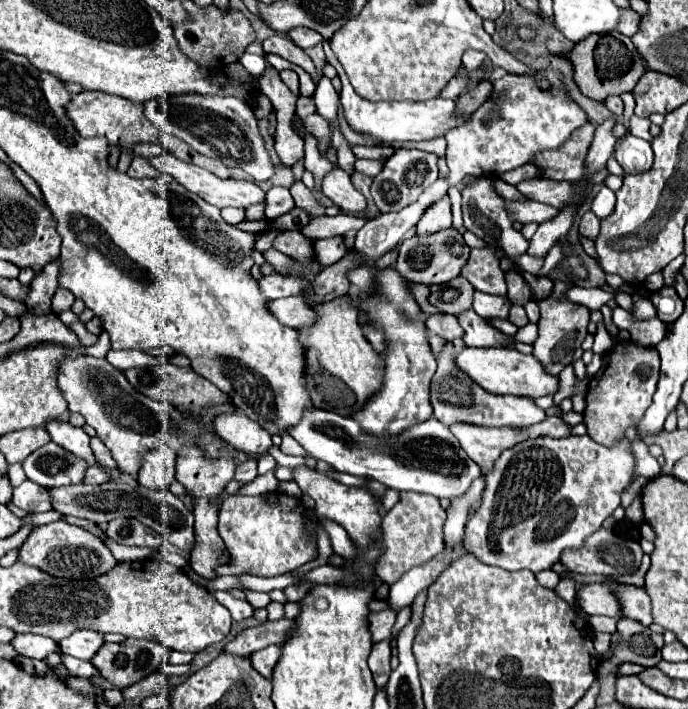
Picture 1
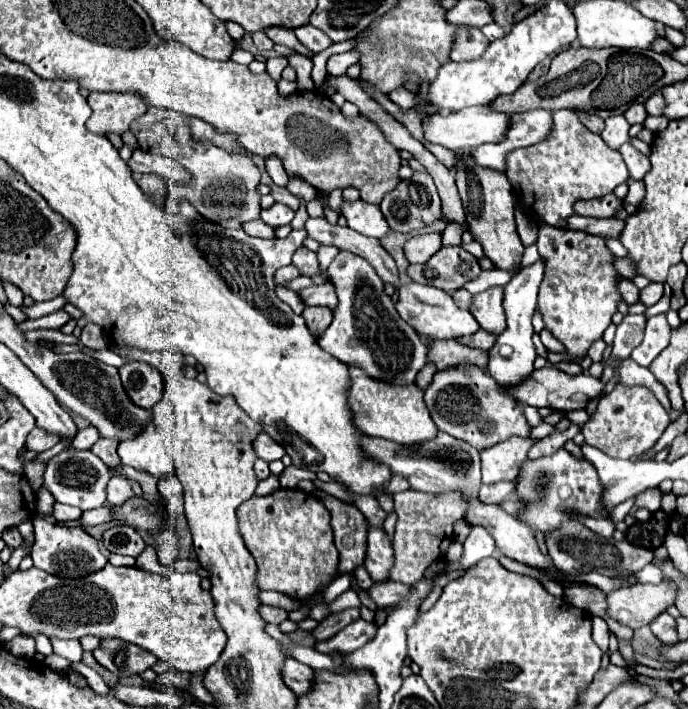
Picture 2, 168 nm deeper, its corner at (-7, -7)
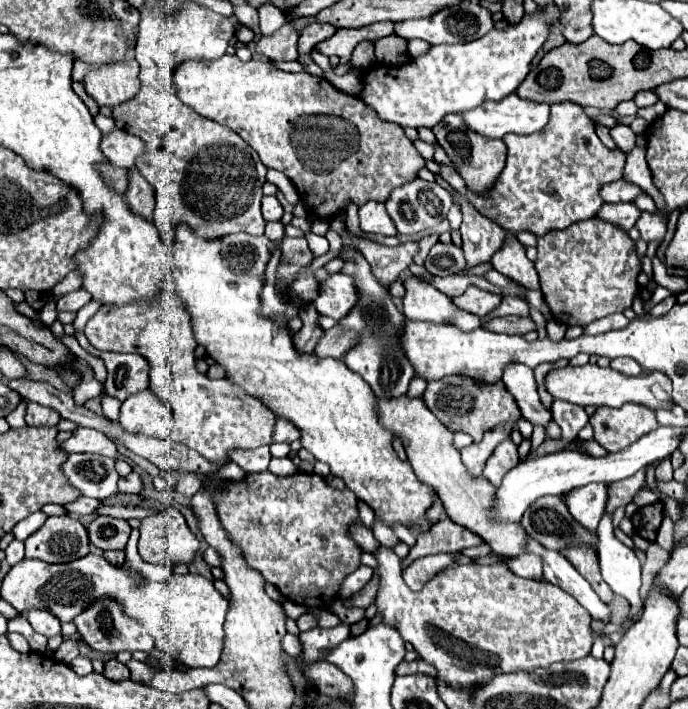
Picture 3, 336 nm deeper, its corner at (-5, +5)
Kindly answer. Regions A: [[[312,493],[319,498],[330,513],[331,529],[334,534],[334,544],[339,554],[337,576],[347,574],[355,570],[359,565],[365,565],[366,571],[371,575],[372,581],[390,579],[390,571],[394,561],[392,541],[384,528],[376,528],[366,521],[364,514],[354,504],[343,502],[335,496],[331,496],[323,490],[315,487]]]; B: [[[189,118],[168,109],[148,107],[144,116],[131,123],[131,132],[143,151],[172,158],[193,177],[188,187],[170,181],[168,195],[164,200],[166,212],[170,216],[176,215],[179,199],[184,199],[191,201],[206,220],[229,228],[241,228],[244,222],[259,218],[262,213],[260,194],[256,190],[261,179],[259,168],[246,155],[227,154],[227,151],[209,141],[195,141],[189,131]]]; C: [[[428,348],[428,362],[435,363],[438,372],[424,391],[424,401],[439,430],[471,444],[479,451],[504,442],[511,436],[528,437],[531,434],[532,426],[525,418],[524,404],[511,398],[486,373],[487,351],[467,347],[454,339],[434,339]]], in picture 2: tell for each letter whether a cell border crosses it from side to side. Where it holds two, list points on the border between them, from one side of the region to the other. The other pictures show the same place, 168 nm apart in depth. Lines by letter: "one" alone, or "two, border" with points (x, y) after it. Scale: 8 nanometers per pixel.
A: two, border (369, 522), (365, 537), (364, 564)
B: one
C: two, border (438, 370), (453, 364), (473, 364), (484, 370)

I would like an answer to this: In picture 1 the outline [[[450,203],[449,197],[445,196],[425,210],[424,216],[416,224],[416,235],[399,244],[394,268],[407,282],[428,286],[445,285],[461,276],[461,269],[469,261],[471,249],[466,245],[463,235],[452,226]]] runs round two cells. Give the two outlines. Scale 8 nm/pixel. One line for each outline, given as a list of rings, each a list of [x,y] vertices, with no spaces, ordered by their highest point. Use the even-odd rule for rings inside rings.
[[[445,196],[433,207],[425,210],[424,216],[416,224],[416,235],[433,235],[443,229],[453,228],[450,203],[449,197]]]
[[[456,228],[443,229],[433,235],[414,235],[398,246],[398,260],[395,271],[407,282],[423,285],[445,285],[451,279],[461,276],[461,269],[469,261],[470,247]]]

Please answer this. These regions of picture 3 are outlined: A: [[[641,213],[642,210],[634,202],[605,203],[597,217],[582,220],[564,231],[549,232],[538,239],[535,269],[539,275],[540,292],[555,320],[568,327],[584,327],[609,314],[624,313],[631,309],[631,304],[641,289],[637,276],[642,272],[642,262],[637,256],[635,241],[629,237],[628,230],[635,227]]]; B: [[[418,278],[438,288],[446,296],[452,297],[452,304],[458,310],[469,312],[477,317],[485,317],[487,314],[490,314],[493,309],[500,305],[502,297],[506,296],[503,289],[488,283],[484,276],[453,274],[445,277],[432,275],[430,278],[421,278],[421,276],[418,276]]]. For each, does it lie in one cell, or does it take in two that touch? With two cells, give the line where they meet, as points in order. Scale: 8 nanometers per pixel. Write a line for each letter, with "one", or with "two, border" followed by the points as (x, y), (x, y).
A: two, border (597, 217), (610, 221), (627, 231)
B: two, border (452, 297), (461, 293), (469, 285), (488, 290), (501, 297)

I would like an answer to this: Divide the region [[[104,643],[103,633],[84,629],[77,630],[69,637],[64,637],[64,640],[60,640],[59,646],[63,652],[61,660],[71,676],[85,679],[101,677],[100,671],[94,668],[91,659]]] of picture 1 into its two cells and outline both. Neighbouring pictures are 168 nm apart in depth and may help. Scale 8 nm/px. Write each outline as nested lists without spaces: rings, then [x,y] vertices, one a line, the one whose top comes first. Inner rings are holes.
[[[81,629],[60,640],[59,646],[63,654],[83,661],[91,661],[104,643],[103,633]]]
[[[66,654],[62,655],[62,663],[71,673],[71,676],[84,677],[85,679],[92,679],[92,677],[101,677],[100,671],[94,668],[91,661],[83,661]]]

